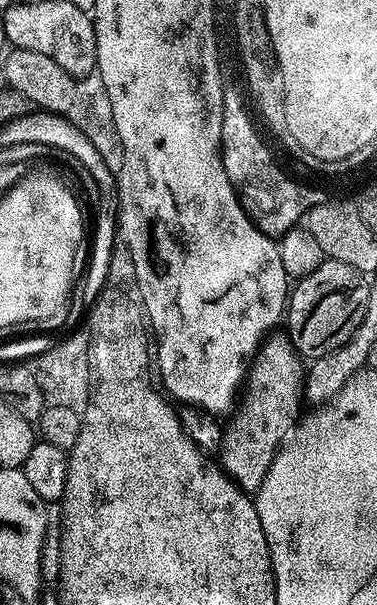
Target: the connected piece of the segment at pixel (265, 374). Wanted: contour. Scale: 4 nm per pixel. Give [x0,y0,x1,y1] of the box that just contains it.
[219,332,307,491]

